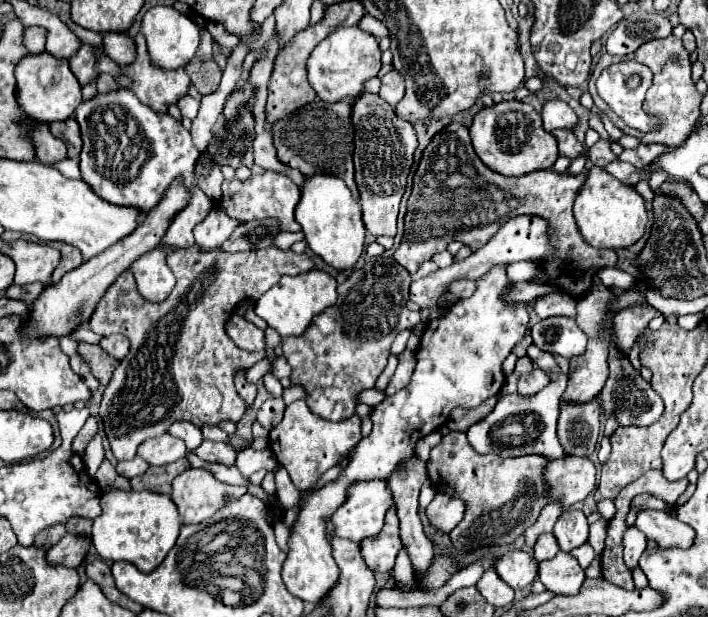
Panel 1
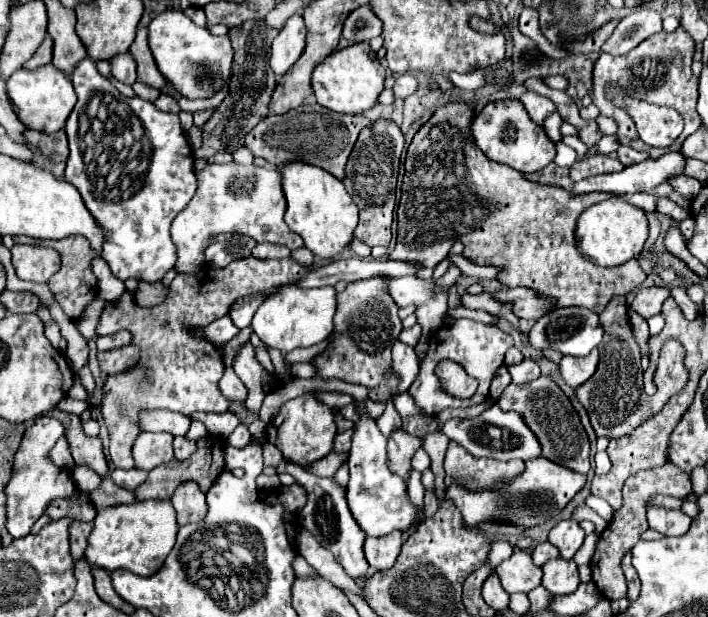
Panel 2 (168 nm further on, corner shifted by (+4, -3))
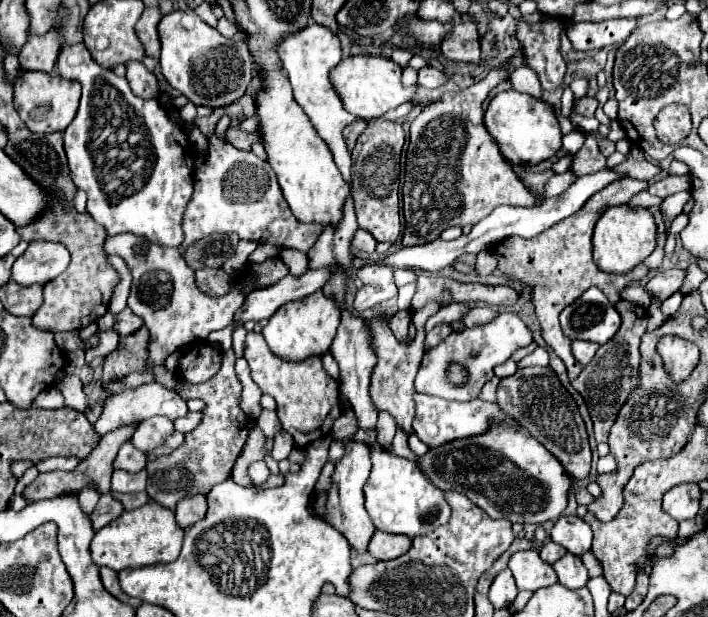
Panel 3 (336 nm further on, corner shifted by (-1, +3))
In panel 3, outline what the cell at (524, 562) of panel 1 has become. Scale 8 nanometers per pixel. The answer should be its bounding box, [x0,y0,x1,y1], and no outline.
[508,550,558,592]

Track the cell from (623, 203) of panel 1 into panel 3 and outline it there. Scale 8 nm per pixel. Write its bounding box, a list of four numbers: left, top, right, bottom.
[592,204,656,272]

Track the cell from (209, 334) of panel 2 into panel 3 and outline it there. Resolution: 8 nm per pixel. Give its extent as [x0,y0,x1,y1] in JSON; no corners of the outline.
[104,234,244,364]

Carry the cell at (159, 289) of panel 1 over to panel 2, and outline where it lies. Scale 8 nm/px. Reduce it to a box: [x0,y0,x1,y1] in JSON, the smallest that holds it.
[65,58,197,282]

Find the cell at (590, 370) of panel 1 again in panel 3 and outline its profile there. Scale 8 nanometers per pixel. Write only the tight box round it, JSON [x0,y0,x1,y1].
[572,340,600,366]

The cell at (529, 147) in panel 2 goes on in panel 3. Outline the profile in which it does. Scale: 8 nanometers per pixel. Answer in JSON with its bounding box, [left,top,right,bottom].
[484,90,562,166]

